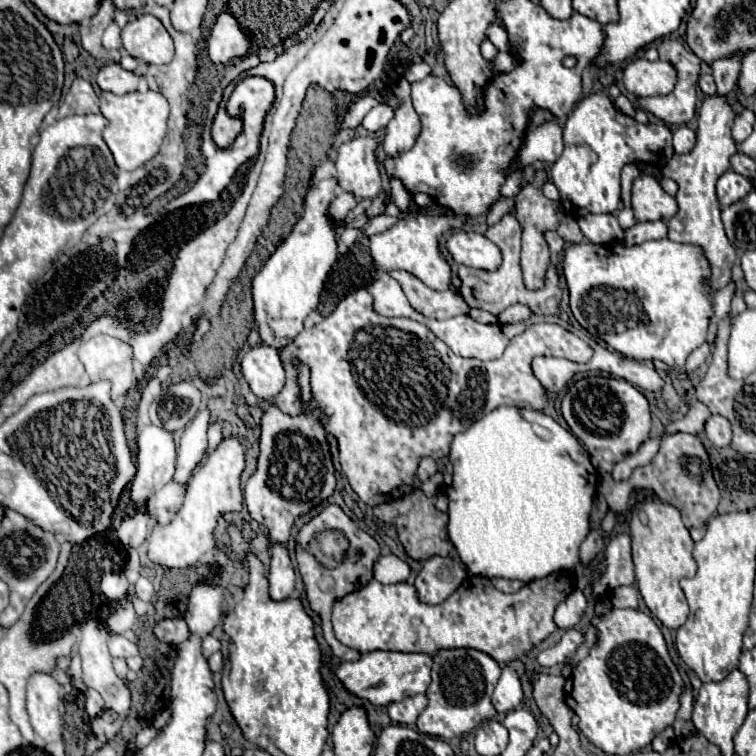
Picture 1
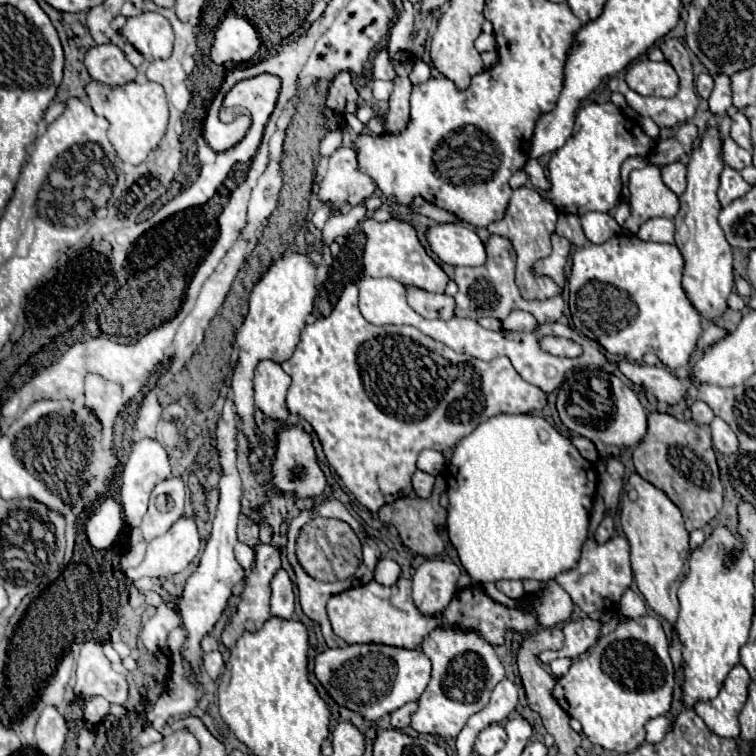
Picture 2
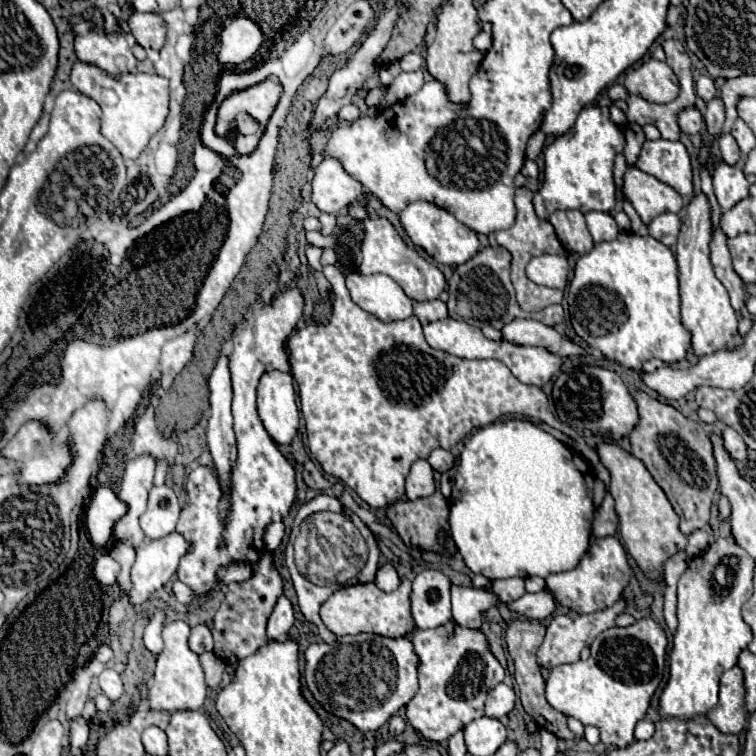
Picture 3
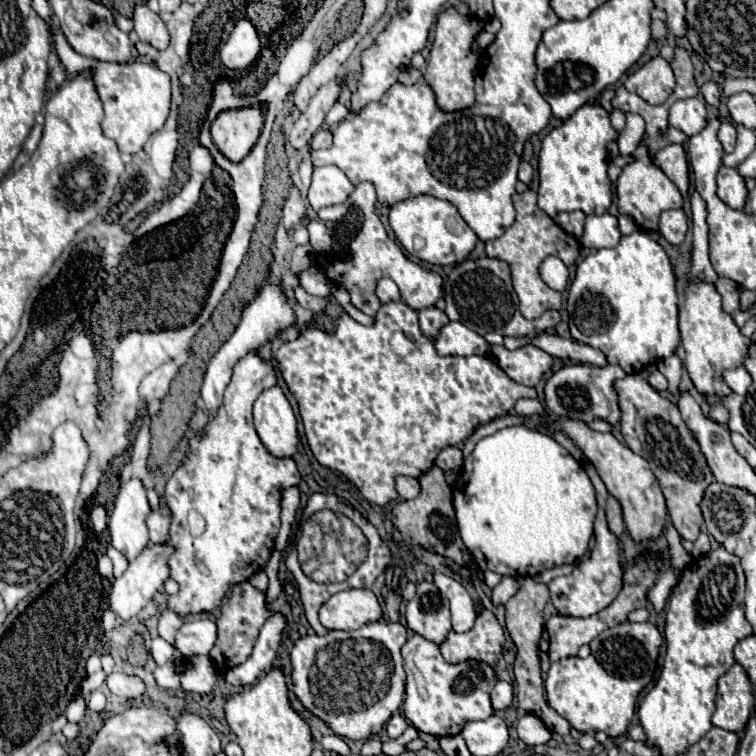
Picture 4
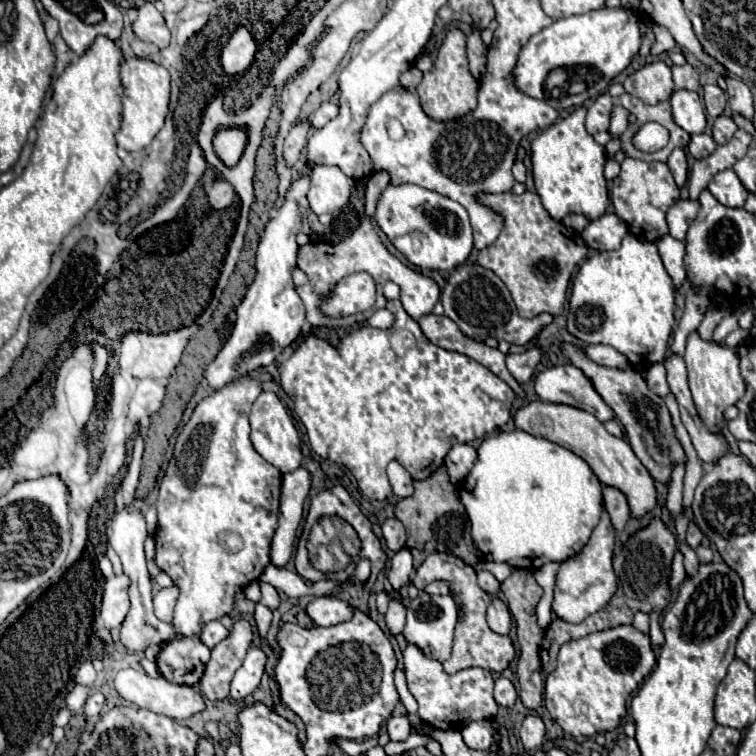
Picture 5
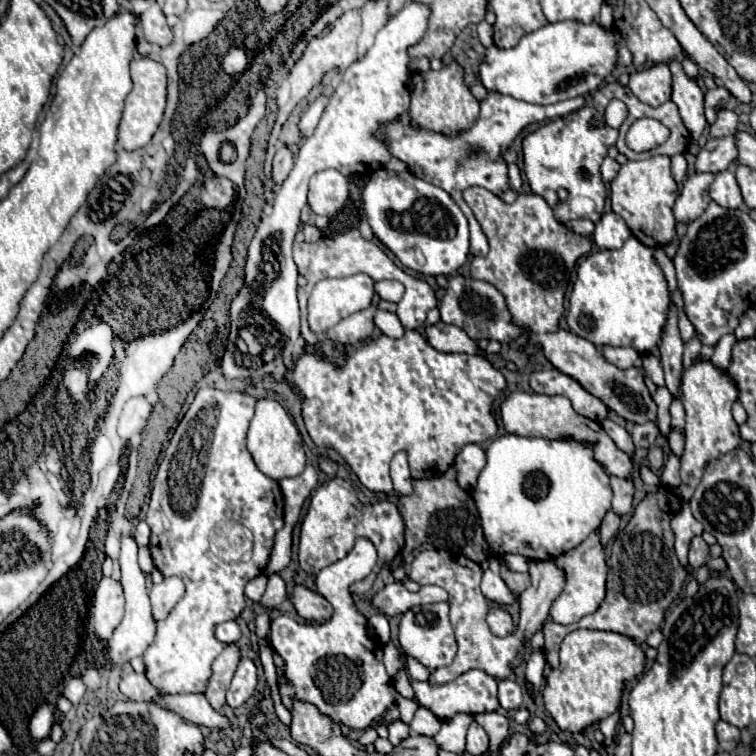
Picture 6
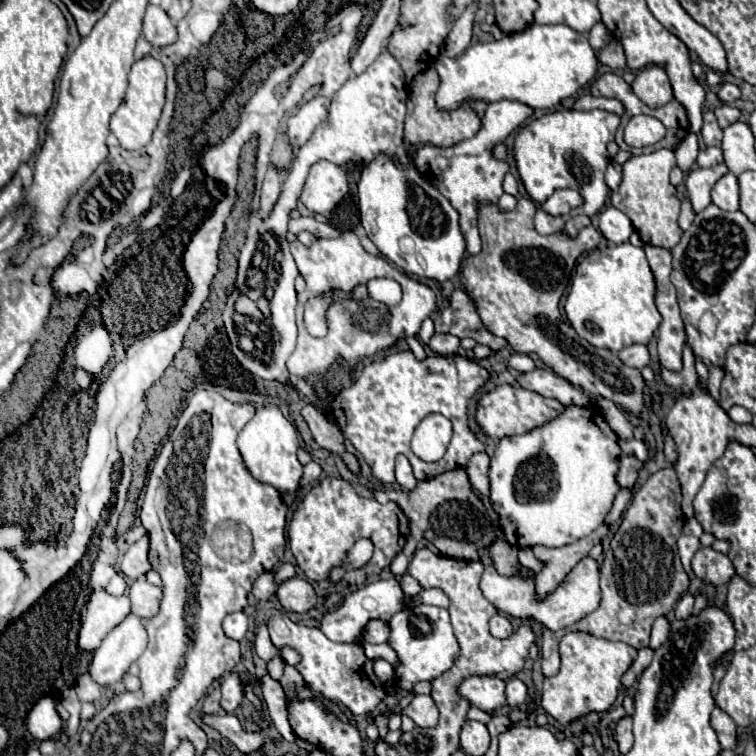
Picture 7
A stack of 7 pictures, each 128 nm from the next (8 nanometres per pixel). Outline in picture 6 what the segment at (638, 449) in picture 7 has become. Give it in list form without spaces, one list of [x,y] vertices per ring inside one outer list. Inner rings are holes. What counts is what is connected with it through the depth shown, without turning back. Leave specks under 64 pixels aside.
[[[604,420],[602,422],[602,428],[606,430],[606,434],[612,438],[612,442],[616,444],[616,448],[618,450],[622,450],[622,452],[628,452],[630,456],[634,456],[634,444],[632,444],[632,436],[622,428],[622,426],[618,426],[616,422],[612,422],[612,420]]]

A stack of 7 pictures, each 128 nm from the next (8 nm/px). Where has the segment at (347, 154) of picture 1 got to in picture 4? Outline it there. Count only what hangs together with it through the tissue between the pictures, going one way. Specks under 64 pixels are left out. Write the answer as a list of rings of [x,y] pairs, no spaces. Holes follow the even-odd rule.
[[[338,166],[314,168],[312,184],[308,190],[308,202],[314,210],[344,204],[352,194],[354,186]],[[312,222],[310,226],[306,226],[310,232],[310,246],[320,254],[320,252],[328,252],[332,238],[328,236],[328,230],[324,228],[322,222]]]

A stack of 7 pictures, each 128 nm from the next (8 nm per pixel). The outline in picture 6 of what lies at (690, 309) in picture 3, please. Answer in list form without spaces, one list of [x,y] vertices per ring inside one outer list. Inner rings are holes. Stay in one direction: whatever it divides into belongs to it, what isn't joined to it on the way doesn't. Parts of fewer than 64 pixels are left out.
[[[700,358],[694,360],[692,368],[688,368],[682,376],[682,404],[686,410],[686,442],[682,454],[682,468],[680,468],[680,494],[684,502],[690,502],[696,486],[702,480],[704,468],[710,460],[720,458],[722,454],[738,448],[744,440],[740,436],[738,424],[732,418],[732,404],[738,398],[736,384],[720,372],[712,362],[702,362]]]

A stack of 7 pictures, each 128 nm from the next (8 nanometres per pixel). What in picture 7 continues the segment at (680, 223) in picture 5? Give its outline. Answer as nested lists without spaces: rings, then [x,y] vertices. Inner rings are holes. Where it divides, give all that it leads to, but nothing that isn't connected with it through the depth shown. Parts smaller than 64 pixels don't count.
[[[718,164],[712,168],[702,168],[702,170],[690,170],[686,178],[686,194],[694,206],[694,212],[704,210],[710,204],[710,192],[712,186],[728,174],[726,164]]]

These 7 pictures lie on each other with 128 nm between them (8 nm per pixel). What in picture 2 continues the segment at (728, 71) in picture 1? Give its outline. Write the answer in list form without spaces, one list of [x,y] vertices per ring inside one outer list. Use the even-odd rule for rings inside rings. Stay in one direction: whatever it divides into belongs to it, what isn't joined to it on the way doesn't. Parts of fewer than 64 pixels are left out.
[[[720,74],[714,78],[716,80],[716,86],[708,98],[708,104],[710,104],[710,112],[716,114],[716,116],[722,116],[726,114],[726,110],[732,106],[732,90],[730,90],[730,78]]]

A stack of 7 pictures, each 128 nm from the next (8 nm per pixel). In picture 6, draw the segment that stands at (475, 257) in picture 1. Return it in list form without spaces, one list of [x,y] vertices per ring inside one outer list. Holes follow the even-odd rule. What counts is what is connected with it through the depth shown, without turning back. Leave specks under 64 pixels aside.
[[[378,168],[372,172],[366,180],[366,186],[362,190],[362,204],[368,218],[368,224],[374,232],[374,236],[410,270],[420,272],[424,276],[450,276],[454,274],[468,258],[468,220],[458,208],[458,204],[450,198],[448,192],[442,188],[436,188],[420,178],[416,178],[412,172],[392,172],[386,168]]]

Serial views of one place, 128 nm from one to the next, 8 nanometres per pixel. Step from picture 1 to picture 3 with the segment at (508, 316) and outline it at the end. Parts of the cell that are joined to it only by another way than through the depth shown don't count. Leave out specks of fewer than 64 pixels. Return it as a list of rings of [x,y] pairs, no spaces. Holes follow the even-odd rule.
[[[516,318],[502,328],[502,336],[510,344],[540,346],[540,348],[546,348],[548,352],[552,350],[552,354],[558,354],[558,356],[572,358],[572,356],[586,356],[588,354],[588,348],[582,348],[580,344],[566,340],[554,328],[544,326],[542,322],[536,322],[536,320]]]

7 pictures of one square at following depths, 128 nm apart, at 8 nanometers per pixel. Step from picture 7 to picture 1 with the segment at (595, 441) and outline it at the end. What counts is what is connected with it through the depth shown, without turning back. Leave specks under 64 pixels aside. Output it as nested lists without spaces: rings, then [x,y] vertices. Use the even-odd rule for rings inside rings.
[[[500,406],[500,408],[492,410],[490,414],[486,414],[484,418],[476,420],[476,424],[472,424],[472,428],[468,428],[468,432],[454,436],[454,442],[450,446],[450,466],[452,466],[452,490],[446,490],[446,494],[450,498],[448,536],[452,534],[452,544],[456,546],[458,556],[464,562],[468,574],[476,574],[476,576],[484,576],[484,578],[498,576],[498,578],[508,578],[508,580],[532,582],[536,578],[546,578],[560,570],[572,570],[580,564],[578,548],[590,532],[590,510],[592,510],[592,500],[594,500],[594,492],[596,492],[596,484],[598,484],[598,472],[592,466],[590,456],[582,448],[582,444],[568,430],[564,430],[558,422],[554,422],[550,416],[546,416],[544,412],[538,412],[538,410],[520,410],[520,408],[512,408],[512,406]]]

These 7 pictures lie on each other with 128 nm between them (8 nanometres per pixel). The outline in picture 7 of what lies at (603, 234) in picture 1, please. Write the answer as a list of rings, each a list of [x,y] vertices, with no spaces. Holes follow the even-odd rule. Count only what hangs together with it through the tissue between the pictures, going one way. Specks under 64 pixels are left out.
[[[608,206],[600,212],[600,224],[598,224],[600,232],[604,234],[604,238],[608,242],[614,242],[614,244],[622,244],[630,238],[630,234],[634,232],[634,226],[630,222],[630,218],[614,208],[614,206]]]

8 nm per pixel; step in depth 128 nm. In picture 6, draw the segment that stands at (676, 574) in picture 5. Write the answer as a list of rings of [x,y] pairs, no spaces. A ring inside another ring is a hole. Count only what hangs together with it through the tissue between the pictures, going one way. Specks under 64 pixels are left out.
[[[684,504],[682,510],[672,518],[672,530],[676,534],[676,554],[680,562],[688,564],[688,548],[696,534],[702,534],[702,524],[692,516],[690,506]]]

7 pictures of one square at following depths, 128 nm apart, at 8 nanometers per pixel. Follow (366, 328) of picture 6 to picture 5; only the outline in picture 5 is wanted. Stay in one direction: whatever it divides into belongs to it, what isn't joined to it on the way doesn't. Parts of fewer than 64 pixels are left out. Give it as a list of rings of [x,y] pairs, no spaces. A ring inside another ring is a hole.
[[[364,220],[364,222],[352,232],[352,236],[340,240],[340,242],[334,244],[334,246],[328,244],[328,242],[308,242],[308,244],[300,246],[300,250],[298,250],[298,268],[304,270],[306,276],[308,276],[308,284],[298,286],[296,290],[298,290],[298,296],[302,298],[302,302],[304,302],[304,306],[306,306],[306,320],[312,324],[312,328],[318,328],[318,326],[346,328],[346,326],[364,324],[374,310],[378,310],[378,308],[384,306],[384,298],[382,298],[380,290],[382,290],[382,284],[386,284],[388,280],[396,282],[396,284],[402,288],[400,302],[402,302],[404,310],[408,312],[408,316],[414,318],[414,320],[420,320],[422,316],[430,314],[432,308],[434,308],[434,304],[436,304],[438,298],[440,298],[440,288],[438,288],[438,284],[436,284],[432,278],[428,278],[428,276],[420,274],[418,270],[412,270],[410,266],[402,264],[396,256],[392,256],[392,254],[386,250],[386,246],[380,242],[378,234],[374,232],[370,220]],[[356,272],[368,272],[368,274],[376,280],[376,288],[378,288],[378,302],[376,302],[376,306],[374,306],[372,310],[368,310],[368,312],[354,314],[354,316],[346,316],[346,318],[336,318],[336,320],[322,316],[322,314],[318,312],[318,300],[320,300],[320,296],[322,296],[326,290],[330,290],[332,284],[336,284],[336,280],[340,280],[342,276],[350,276],[350,274],[356,274]]]

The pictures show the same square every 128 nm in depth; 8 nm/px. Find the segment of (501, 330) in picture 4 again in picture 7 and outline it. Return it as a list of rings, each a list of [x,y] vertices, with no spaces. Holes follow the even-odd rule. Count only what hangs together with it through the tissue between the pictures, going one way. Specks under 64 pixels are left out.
[[[454,290],[450,306],[440,314],[438,320],[434,320],[438,334],[454,334],[458,338],[474,338],[478,344],[488,346],[490,350],[502,350],[508,346],[504,338],[492,336],[482,324],[480,316],[476,312],[476,306],[472,298],[464,290]]]

